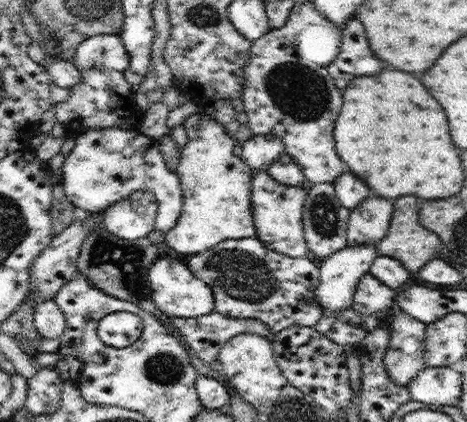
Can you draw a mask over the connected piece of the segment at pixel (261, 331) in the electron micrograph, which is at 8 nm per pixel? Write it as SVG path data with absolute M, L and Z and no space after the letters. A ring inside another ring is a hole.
M214 310L200 317L169 317L171 326L185 338L193 354L206 365L218 360L221 348L237 334L257 334L272 340L271 329L253 318L229 318Z

